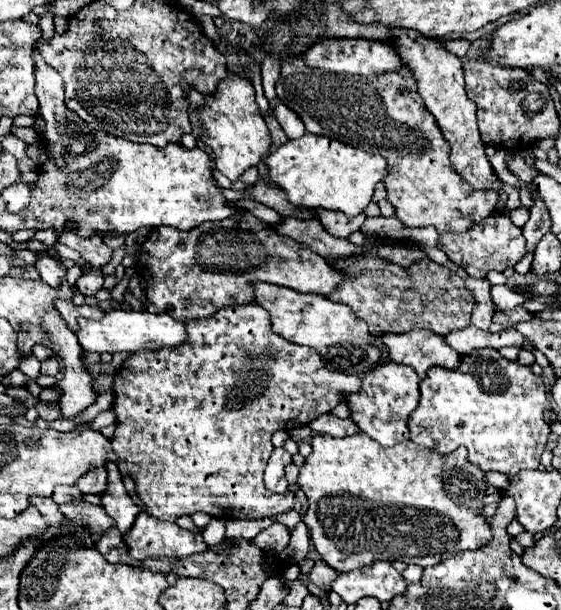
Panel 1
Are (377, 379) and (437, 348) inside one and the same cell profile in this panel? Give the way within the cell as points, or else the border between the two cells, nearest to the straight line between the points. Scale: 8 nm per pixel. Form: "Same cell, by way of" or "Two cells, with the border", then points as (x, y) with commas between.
Two cells, with the border (392, 362), (396, 364), (413, 367), (413, 369), (417, 372), (417, 375), (420, 377), (420, 380)

